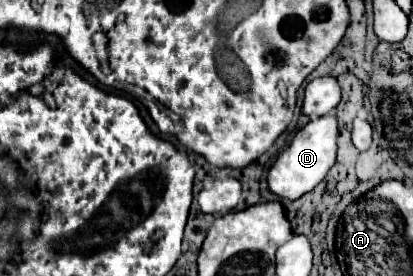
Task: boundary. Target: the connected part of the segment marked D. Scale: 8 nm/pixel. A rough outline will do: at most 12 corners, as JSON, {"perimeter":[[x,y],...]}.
{"perimeter":[[338,118],[310,120],[278,156],[268,186],[296,200],[336,164]]}

